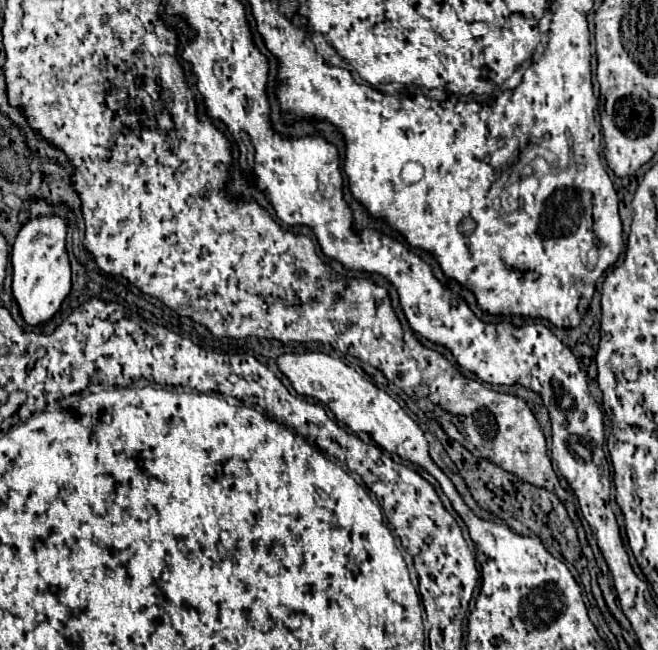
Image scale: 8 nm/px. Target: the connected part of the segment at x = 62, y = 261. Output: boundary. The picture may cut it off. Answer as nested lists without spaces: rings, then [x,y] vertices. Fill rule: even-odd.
[[[62,217],[30,219],[12,247],[12,295],[28,325],[48,323],[70,293],[70,261],[66,253],[66,223]]]

